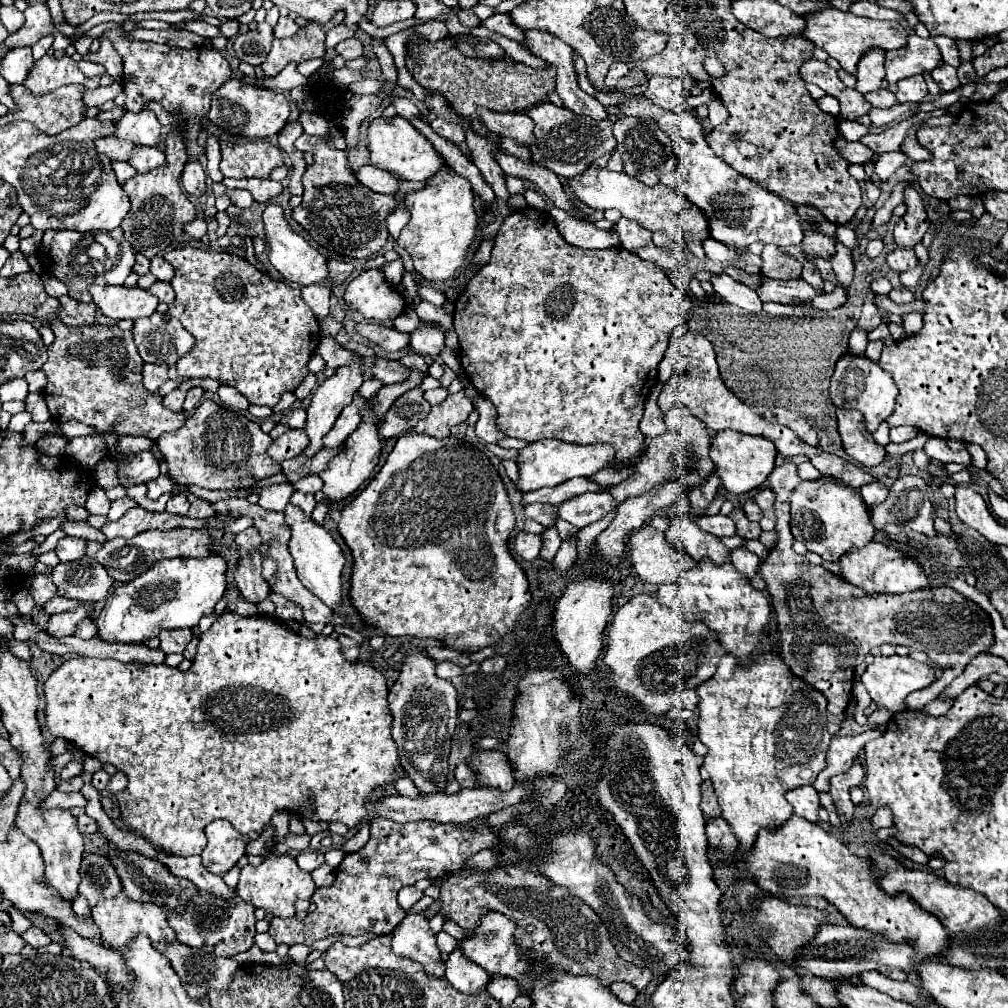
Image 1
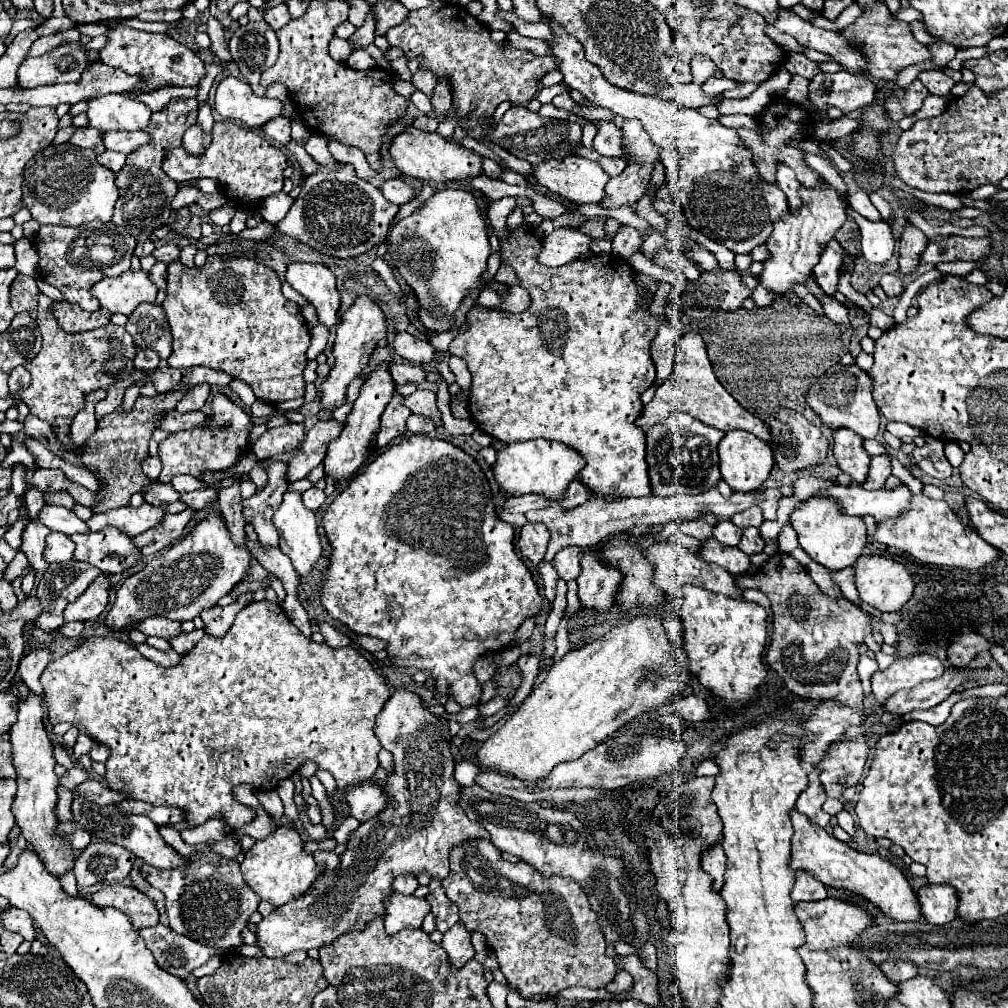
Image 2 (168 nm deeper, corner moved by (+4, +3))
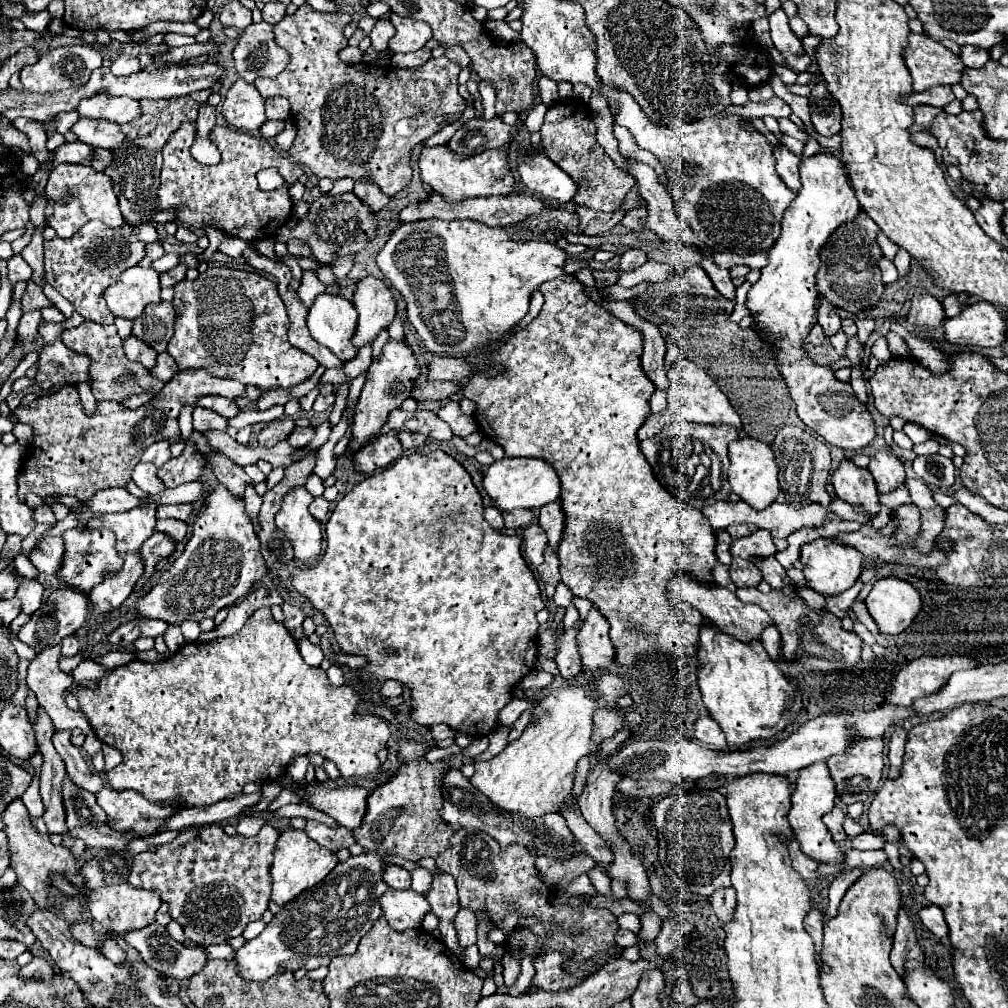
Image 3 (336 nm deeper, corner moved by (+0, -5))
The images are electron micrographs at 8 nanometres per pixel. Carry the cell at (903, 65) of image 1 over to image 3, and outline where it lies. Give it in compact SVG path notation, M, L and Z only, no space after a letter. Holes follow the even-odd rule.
M963 46L961 60L965 62L967 68L981 68L991 60L991 52L989 50L981 50L977 46Z

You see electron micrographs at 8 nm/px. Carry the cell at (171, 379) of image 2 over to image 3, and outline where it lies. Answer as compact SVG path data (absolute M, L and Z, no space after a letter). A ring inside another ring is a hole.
M161 352L161 354L157 354L157 362L149 372L151 372L153 378L169 382L179 372L179 368L177 368L177 364L173 362L173 358L167 352Z

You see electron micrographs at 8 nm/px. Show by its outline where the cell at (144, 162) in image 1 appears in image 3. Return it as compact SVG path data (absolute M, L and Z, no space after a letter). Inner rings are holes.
M79 118L71 132L85 144L89 146L101 146L111 150L115 144L123 142L123 134L115 122L105 122L105 120L95 120L95 118Z

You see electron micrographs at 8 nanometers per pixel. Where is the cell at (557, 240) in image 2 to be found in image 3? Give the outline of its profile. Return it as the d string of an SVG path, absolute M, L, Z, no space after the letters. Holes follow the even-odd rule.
M419 220L401 224L377 254L379 270L391 280L393 288L403 294L409 322L419 332L427 350L449 358L485 352L489 346L503 342L515 324L529 312L531 294L537 292L543 282L563 274L565 260L567 254L557 244L511 240L503 228L491 228L475 220Z

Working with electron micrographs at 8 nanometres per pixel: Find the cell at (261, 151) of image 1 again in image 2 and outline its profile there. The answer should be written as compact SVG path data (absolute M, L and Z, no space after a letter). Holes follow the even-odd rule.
M229 120L215 122L213 142L211 146L207 146L205 154L201 154L199 158L189 156L185 148L179 146L169 150L163 162L165 174L169 174L169 178L173 178L175 182L193 180L193 178L213 178L229 194L235 194L243 202L243 206L249 210L255 208L255 204L251 202L259 202L267 198L269 194L275 194L283 188L283 170L287 166L289 166L289 160L277 146L273 146L269 140L265 140L257 132Z

